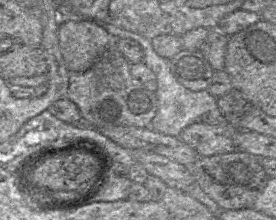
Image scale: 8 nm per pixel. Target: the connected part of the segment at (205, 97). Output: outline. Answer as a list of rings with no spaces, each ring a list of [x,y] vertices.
[[[108,23],[102,24],[102,26],[113,40],[127,38],[138,42],[144,52],[143,63],[151,69],[156,76],[157,90],[155,95],[157,98],[157,113],[152,119],[150,125],[151,129],[163,135],[178,137],[183,129],[193,123],[200,122],[200,117],[204,113],[212,114],[214,118],[217,119],[218,123],[227,123],[218,107],[217,98],[211,95],[208,90],[194,92],[179,83],[170,71],[170,60],[159,56],[153,49],[150,40],[139,34],[121,29]]]

